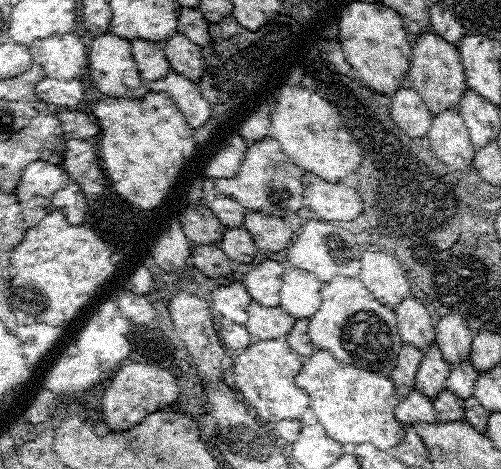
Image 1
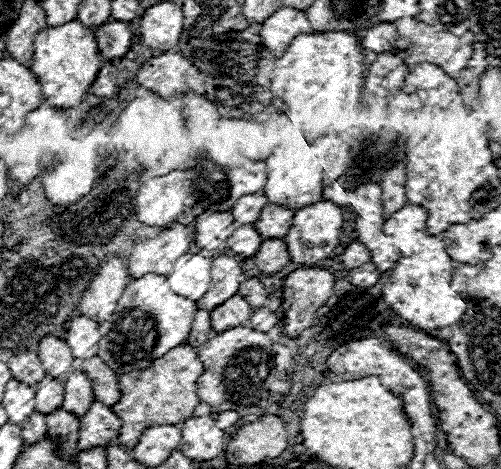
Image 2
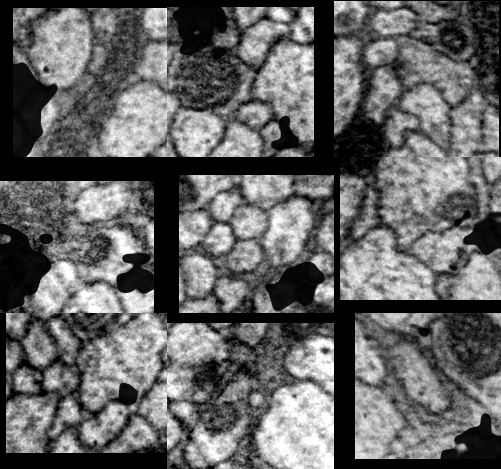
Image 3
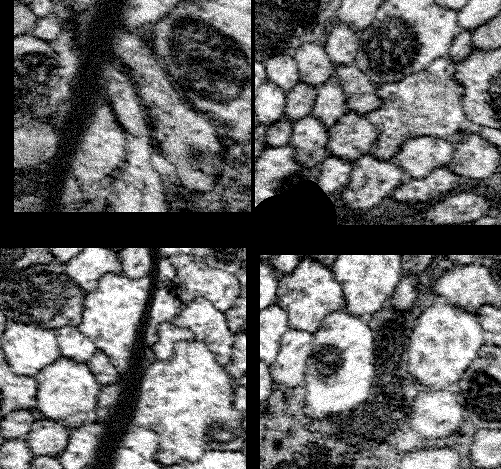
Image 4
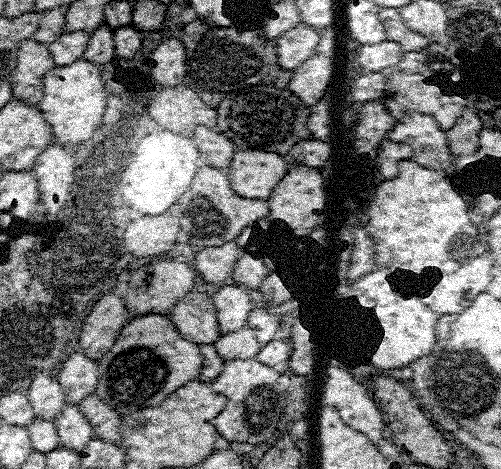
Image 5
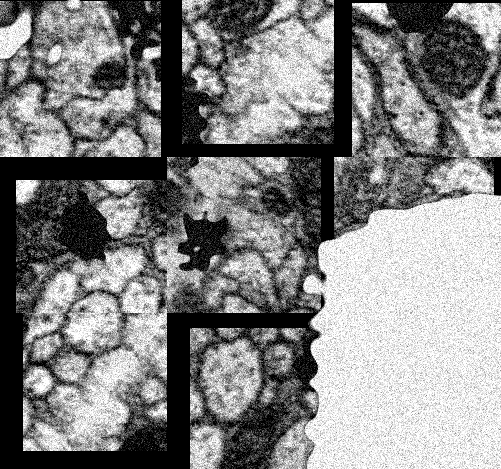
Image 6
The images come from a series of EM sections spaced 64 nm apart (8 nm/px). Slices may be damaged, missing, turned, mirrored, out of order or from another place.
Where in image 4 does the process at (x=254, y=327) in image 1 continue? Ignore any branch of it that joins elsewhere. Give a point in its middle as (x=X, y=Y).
(x=498, y=34)

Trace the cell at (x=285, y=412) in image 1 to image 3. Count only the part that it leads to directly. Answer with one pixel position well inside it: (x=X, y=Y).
(x=199, y=356)

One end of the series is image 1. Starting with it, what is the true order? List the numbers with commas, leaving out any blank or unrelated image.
1, 3, 5, 6, 2, 4

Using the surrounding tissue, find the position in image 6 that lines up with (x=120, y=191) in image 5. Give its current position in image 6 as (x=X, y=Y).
(x=265, y=468)

